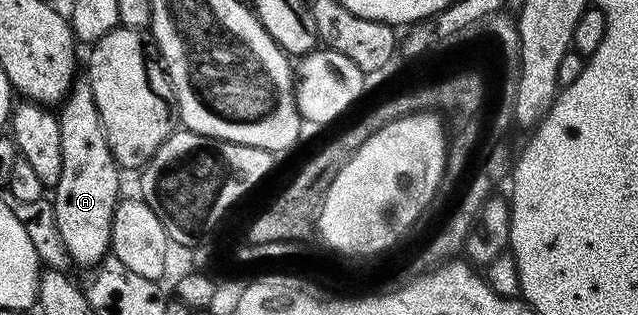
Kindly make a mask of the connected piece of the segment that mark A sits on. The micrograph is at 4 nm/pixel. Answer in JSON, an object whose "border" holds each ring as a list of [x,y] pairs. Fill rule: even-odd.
{"border":[[[87,81],[72,84],[64,102],[59,104],[58,118],[62,133],[62,177],[58,177],[58,185],[54,189],[56,197],[51,200],[54,217],[69,260],[92,269],[109,254],[112,245],[112,218],[122,198],[122,168],[110,153],[98,105],[94,105]]]}

